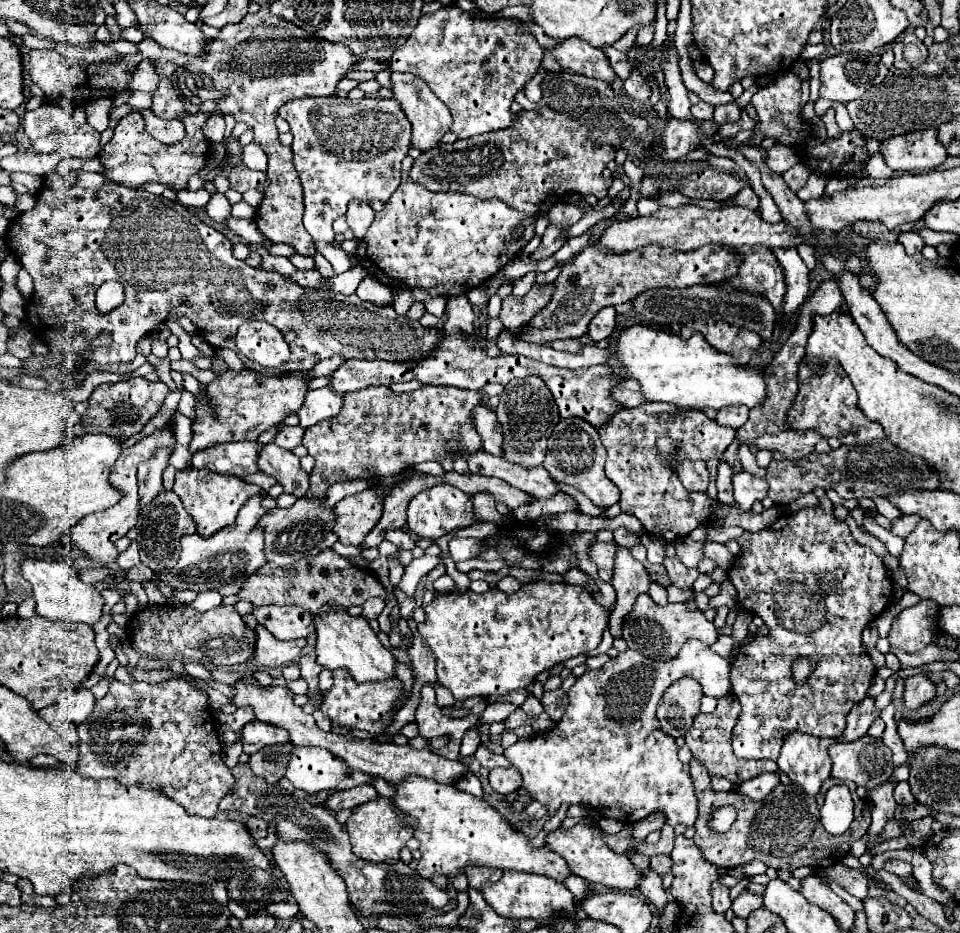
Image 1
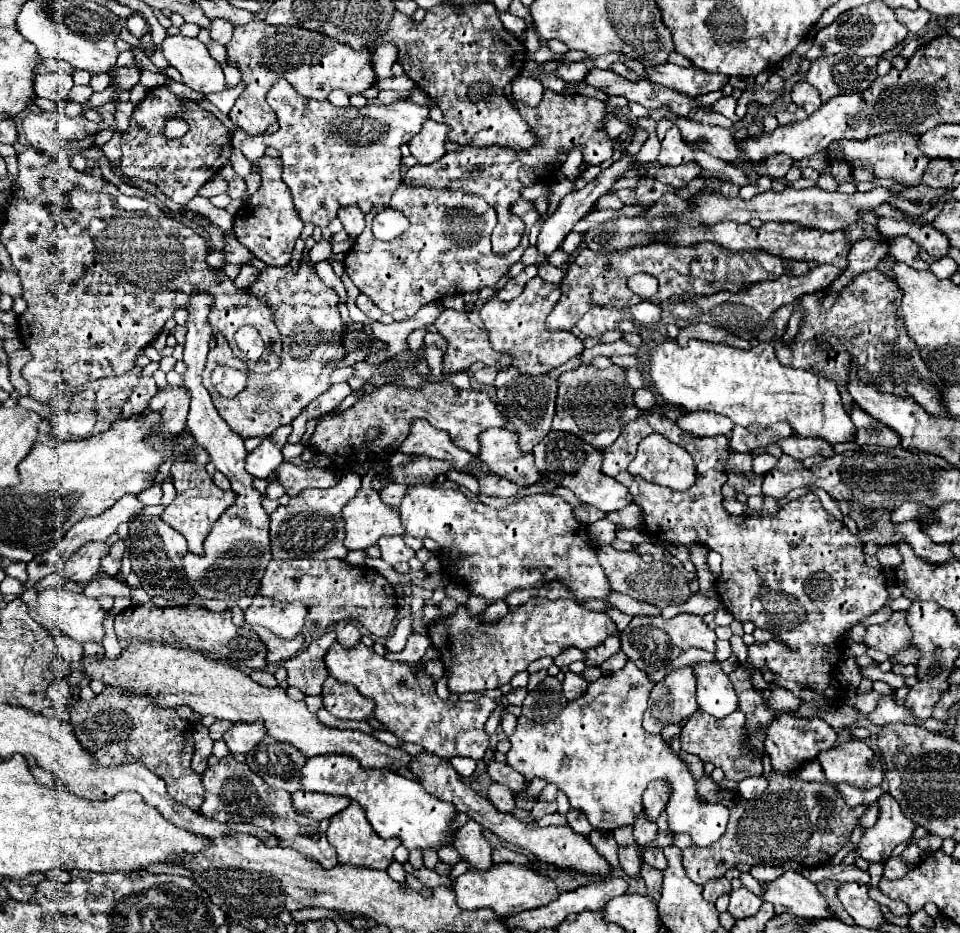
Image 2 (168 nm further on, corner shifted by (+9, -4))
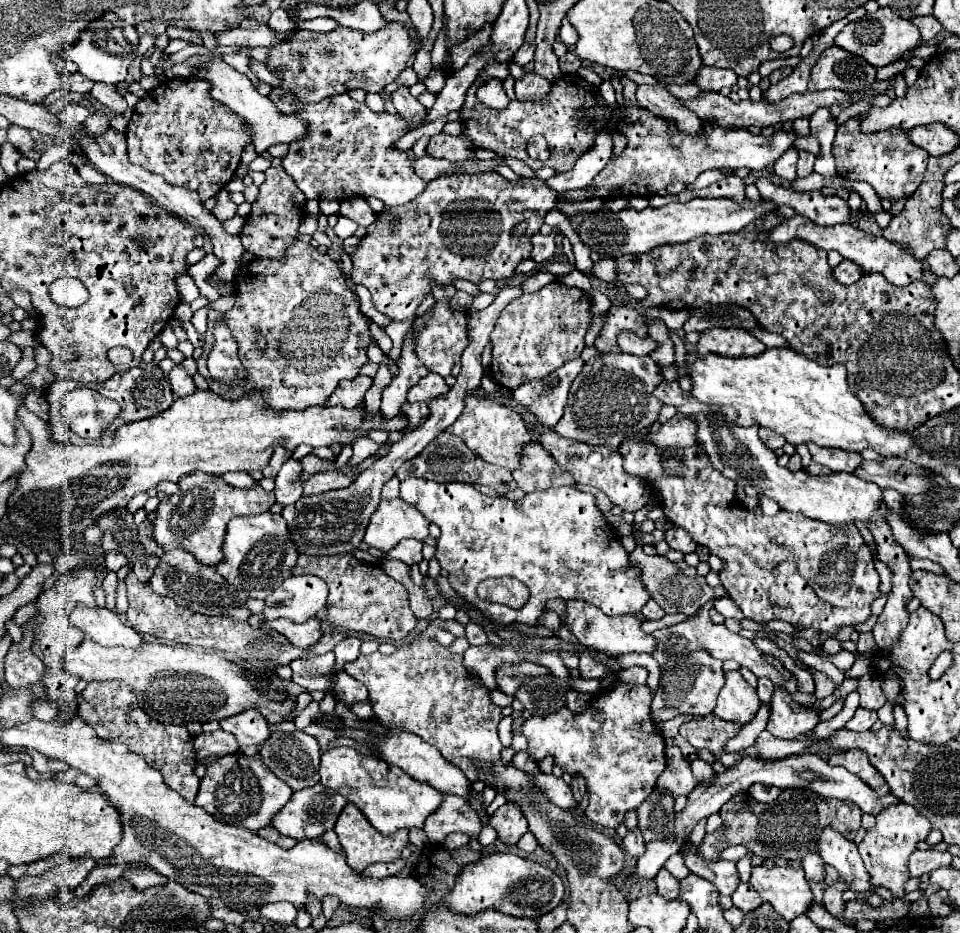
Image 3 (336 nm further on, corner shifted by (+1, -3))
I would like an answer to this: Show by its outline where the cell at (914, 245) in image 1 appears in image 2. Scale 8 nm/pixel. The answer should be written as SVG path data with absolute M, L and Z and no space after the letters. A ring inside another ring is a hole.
M898 236L896 240L892 240L892 256L898 260L898 262L904 262L912 268L926 268L930 270L930 264L920 260L920 254L918 254L918 244L914 244L910 238L906 236Z

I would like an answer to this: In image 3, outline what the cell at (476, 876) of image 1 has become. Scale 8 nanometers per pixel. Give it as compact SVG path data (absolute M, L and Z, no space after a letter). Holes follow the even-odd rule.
M444 795L444 803L438 807L438 811L426 819L424 833L428 835L430 843L439 845L454 831L466 833L470 839L474 839L482 831L482 821L462 797Z

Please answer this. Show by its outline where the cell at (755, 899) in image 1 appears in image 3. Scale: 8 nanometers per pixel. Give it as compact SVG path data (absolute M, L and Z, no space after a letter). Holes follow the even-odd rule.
M740 883L738 889L734 891L732 895L732 901L738 909L742 909L744 913L750 913L754 911L756 907L762 905L762 899L760 895L756 895L756 891L752 891L752 885L750 883Z

